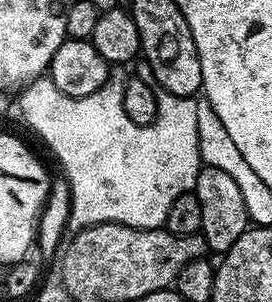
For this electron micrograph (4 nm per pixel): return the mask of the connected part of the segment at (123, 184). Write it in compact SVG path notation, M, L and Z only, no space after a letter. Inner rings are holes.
M45 76L19 91L21 116L28 121L29 128L56 153L64 169L63 177L72 191L68 226L73 231L85 230L88 226L97 226L103 222L117 222L139 230L161 229L170 212L170 204L174 204L178 196L196 189L196 181L202 169L196 98L183 98L160 90L159 118L149 126L139 126L130 120L130 116L126 116L126 108L122 104L124 84L123 77L112 76L106 84L102 84L102 88L98 88L98 92L75 98L66 96L66 92L58 89L51 77Z

